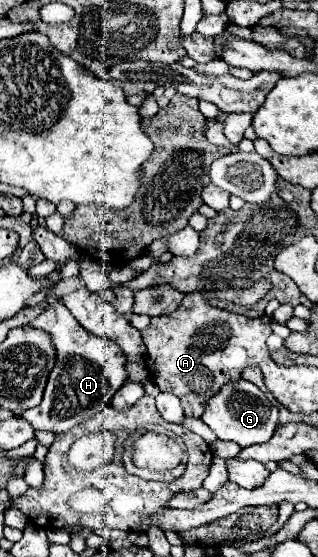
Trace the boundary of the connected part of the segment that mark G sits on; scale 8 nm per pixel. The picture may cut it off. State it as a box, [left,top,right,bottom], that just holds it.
[200,380,278,448]

